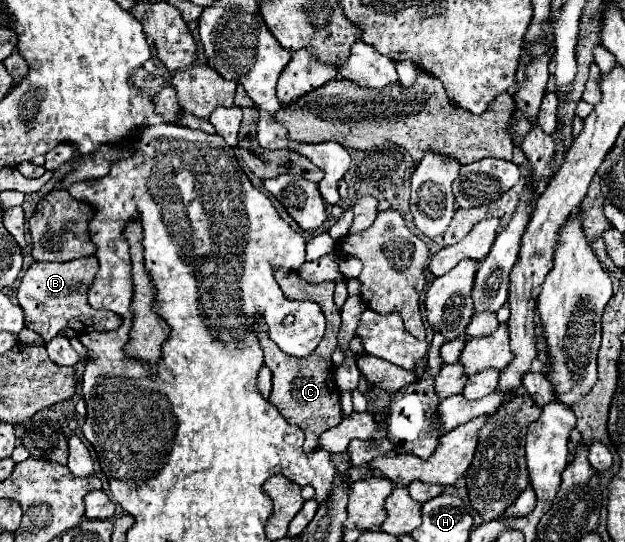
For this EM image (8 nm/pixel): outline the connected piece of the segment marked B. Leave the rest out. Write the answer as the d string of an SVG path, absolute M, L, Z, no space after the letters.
M94 255L66 263L32 263L30 269L24 273L16 293L18 305L24 311L24 327L38 333L44 339L44 343L54 339L66 327L78 333L118 329L122 321L116 313L92 309L86 299L88 287L92 285L96 271L98 271L98 259Z

